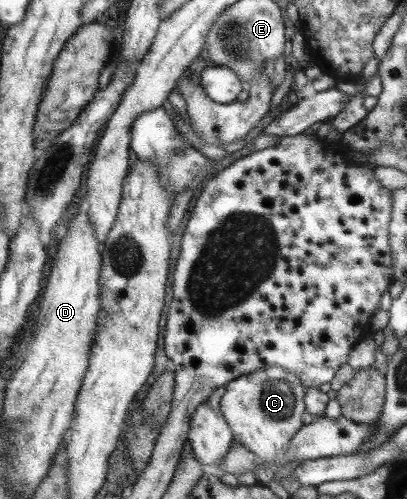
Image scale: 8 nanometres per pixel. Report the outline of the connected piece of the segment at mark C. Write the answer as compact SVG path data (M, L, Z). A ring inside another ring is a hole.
M263 366L227 382L220 398L220 411L234 440L251 450L255 458L267 462L274 473L285 466L283 450L289 438L304 425L301 421L305 412L303 387L295 374L277 366Z

